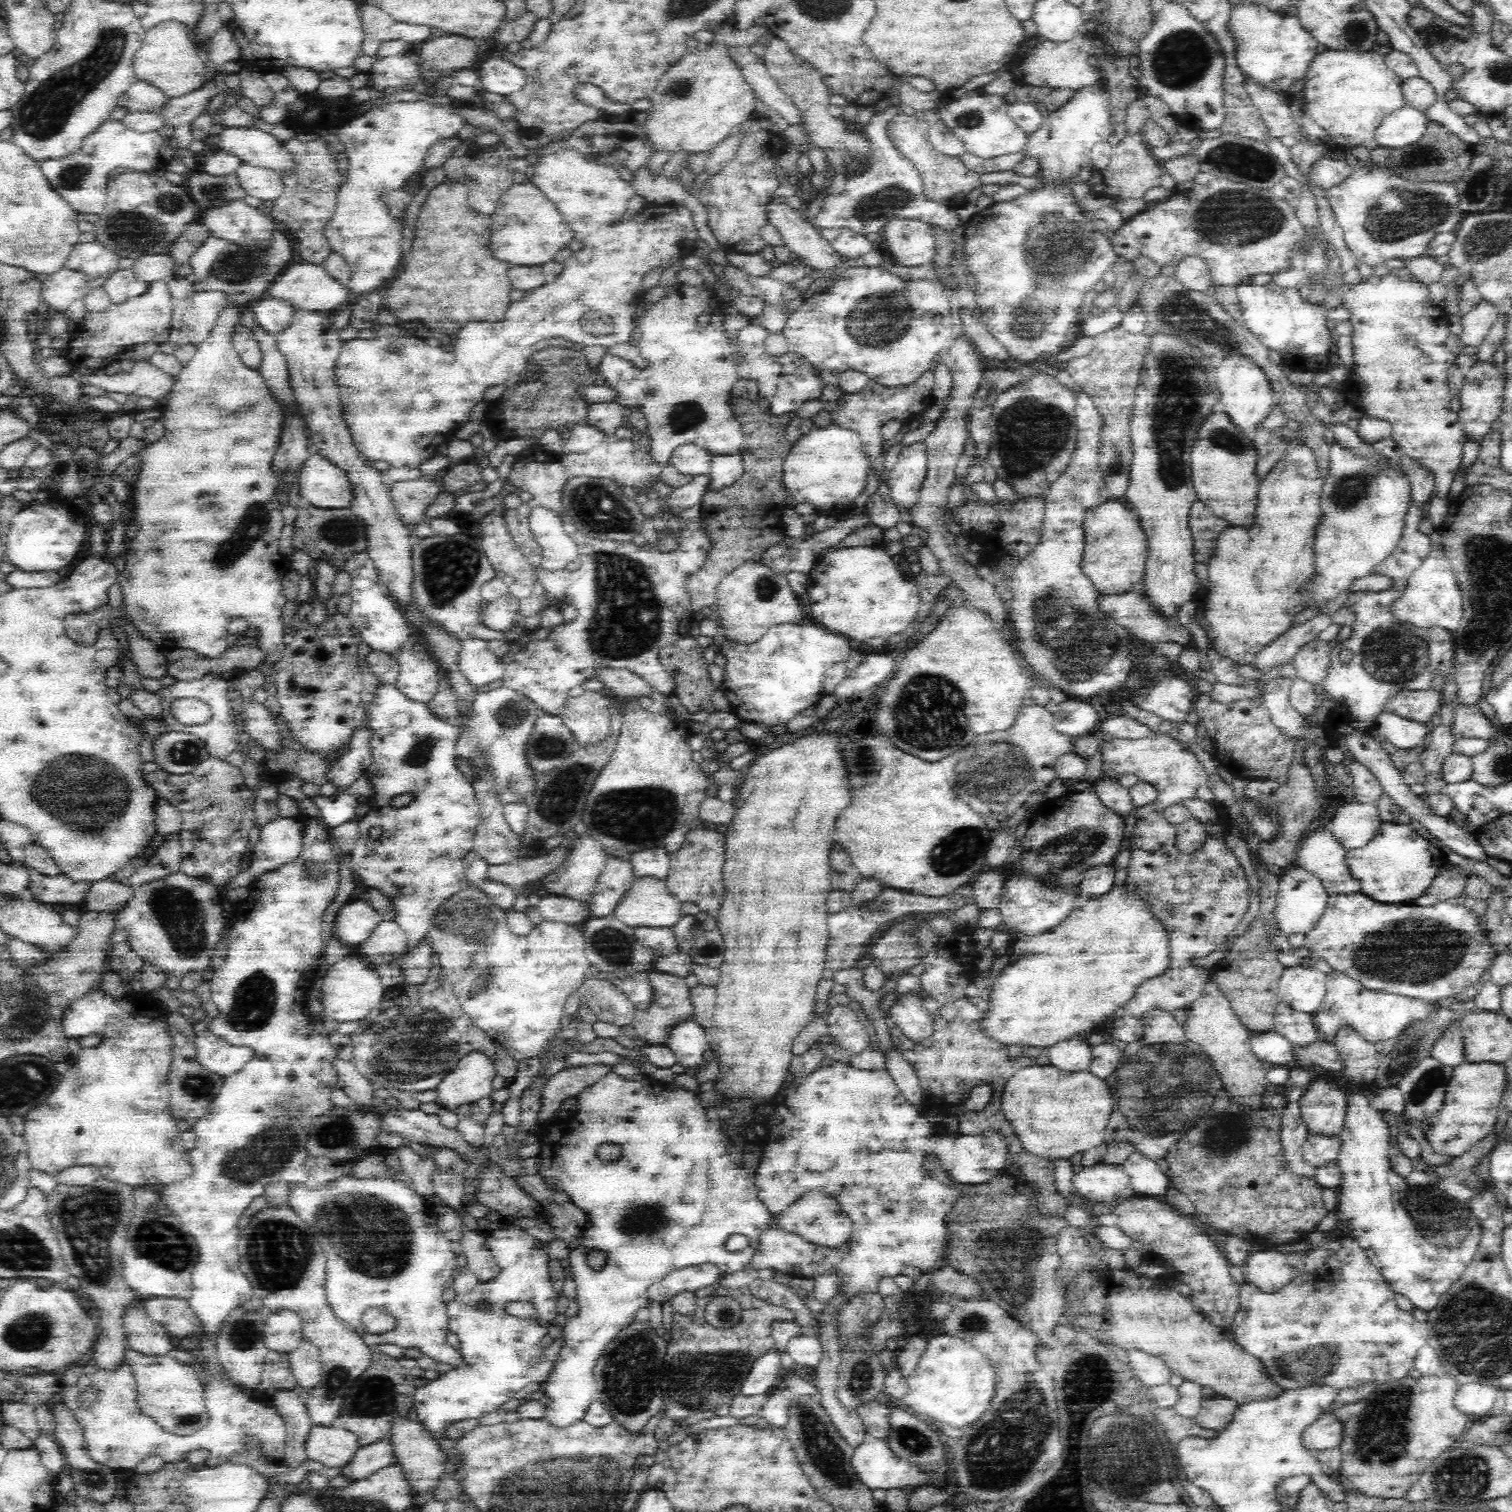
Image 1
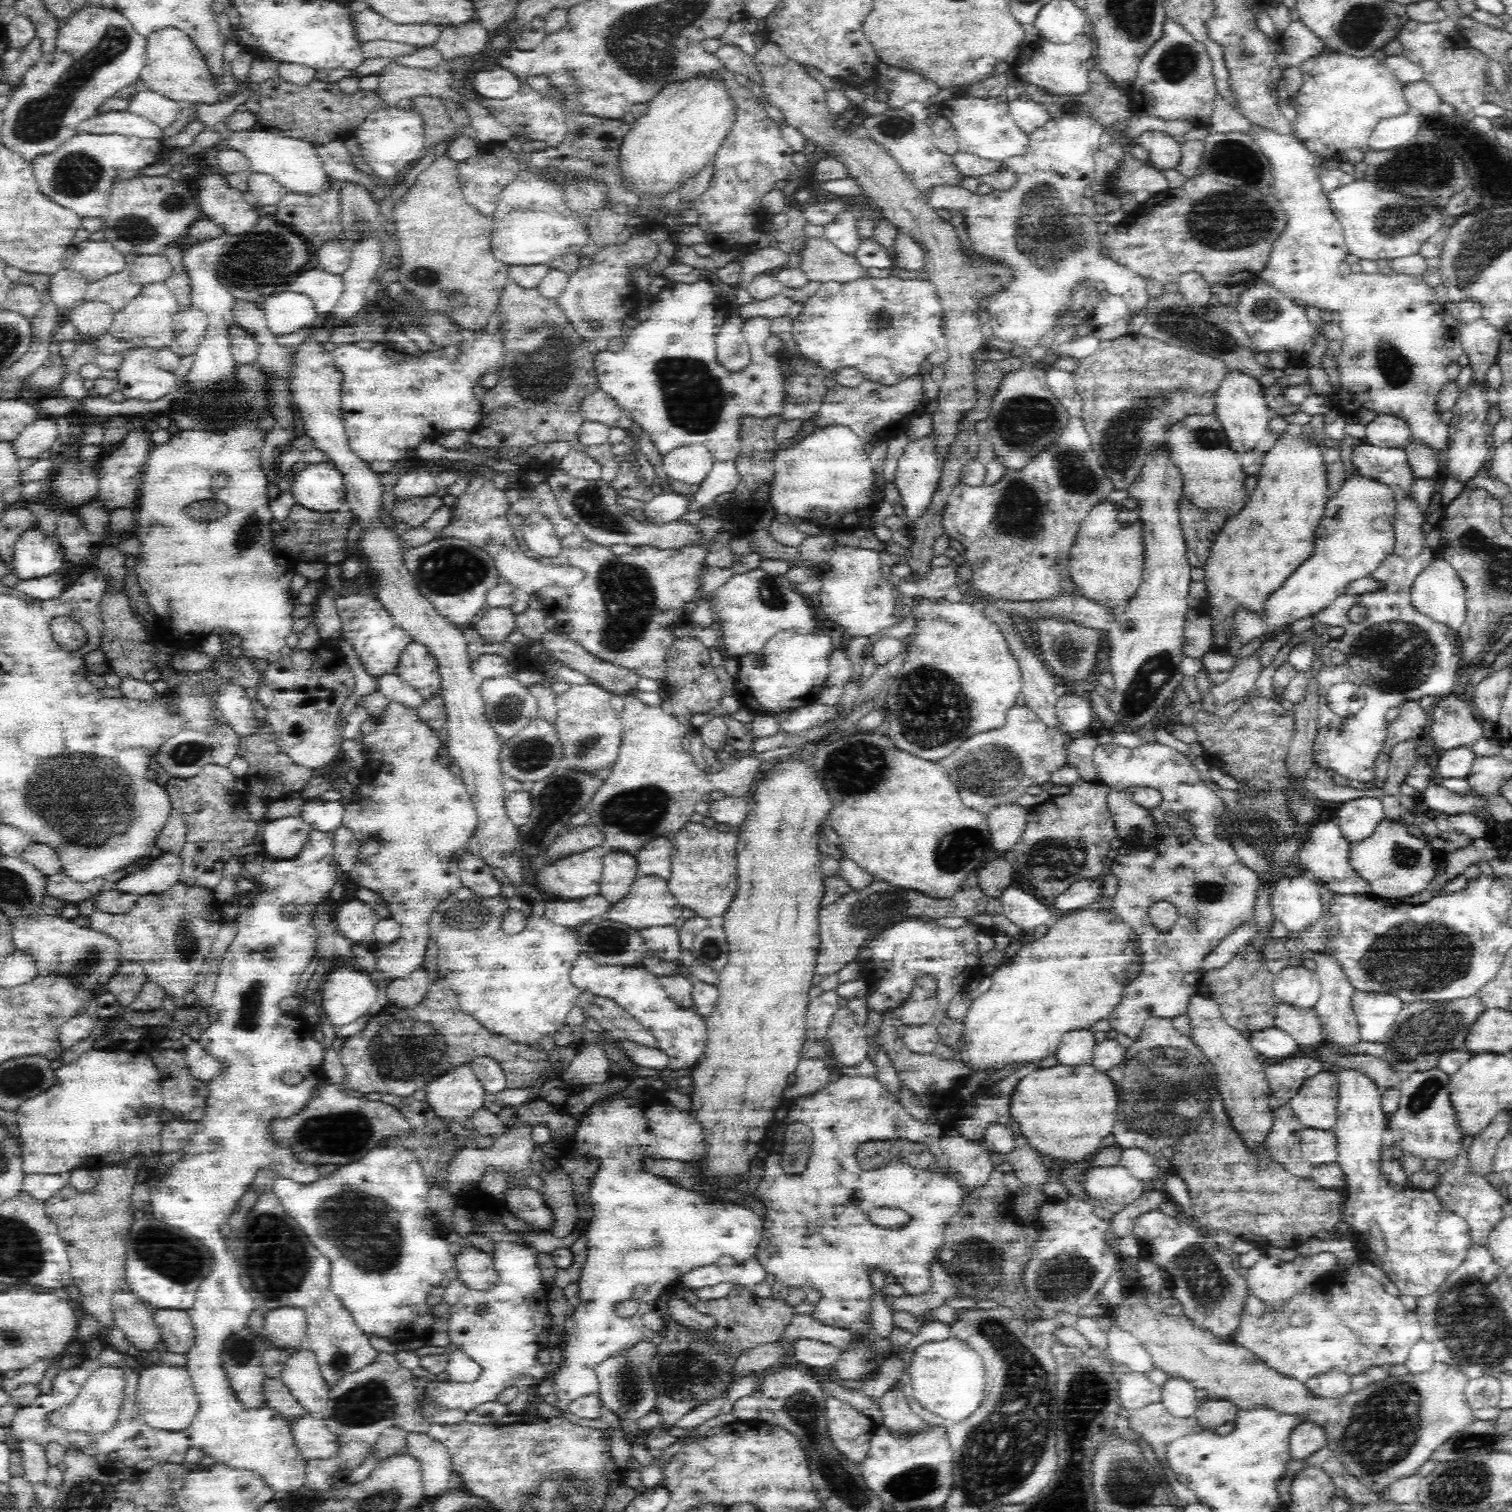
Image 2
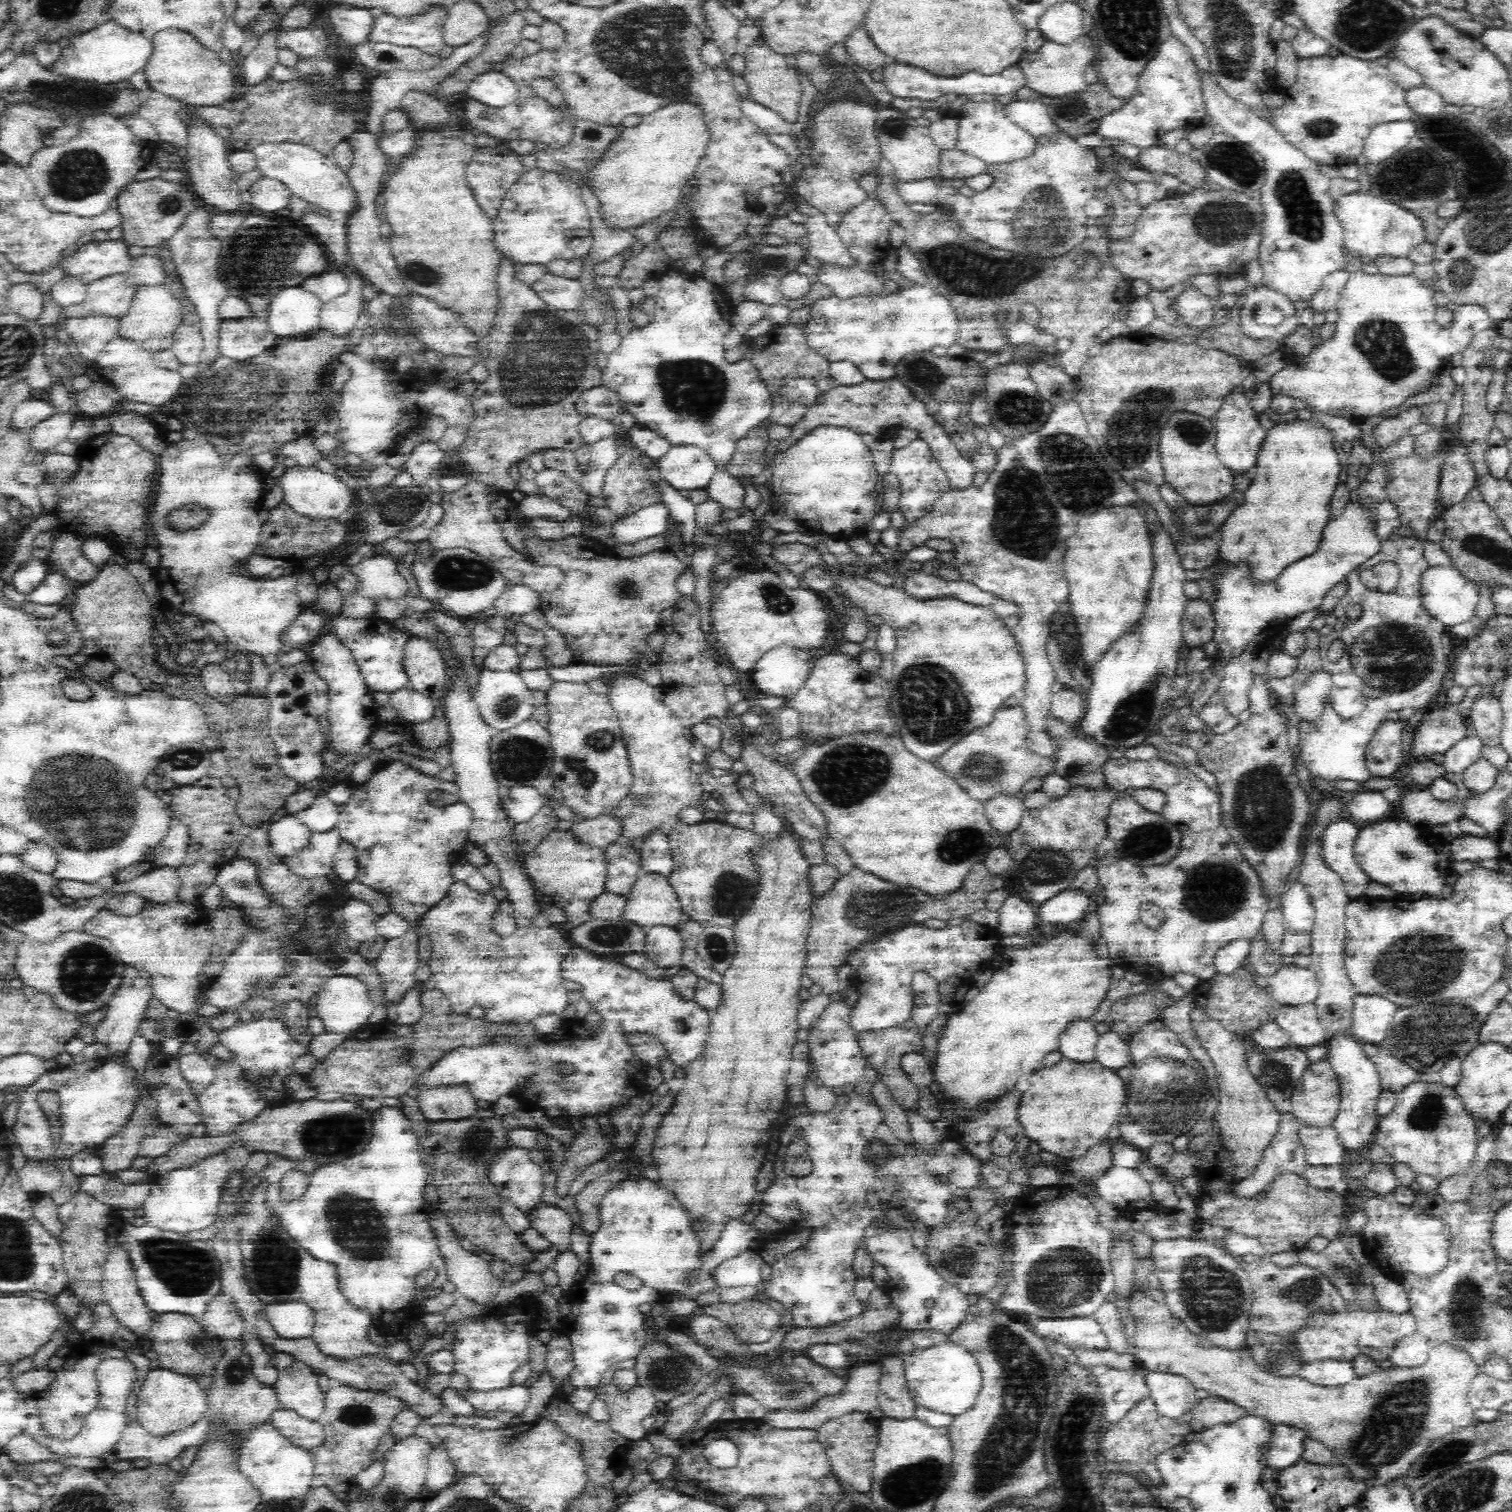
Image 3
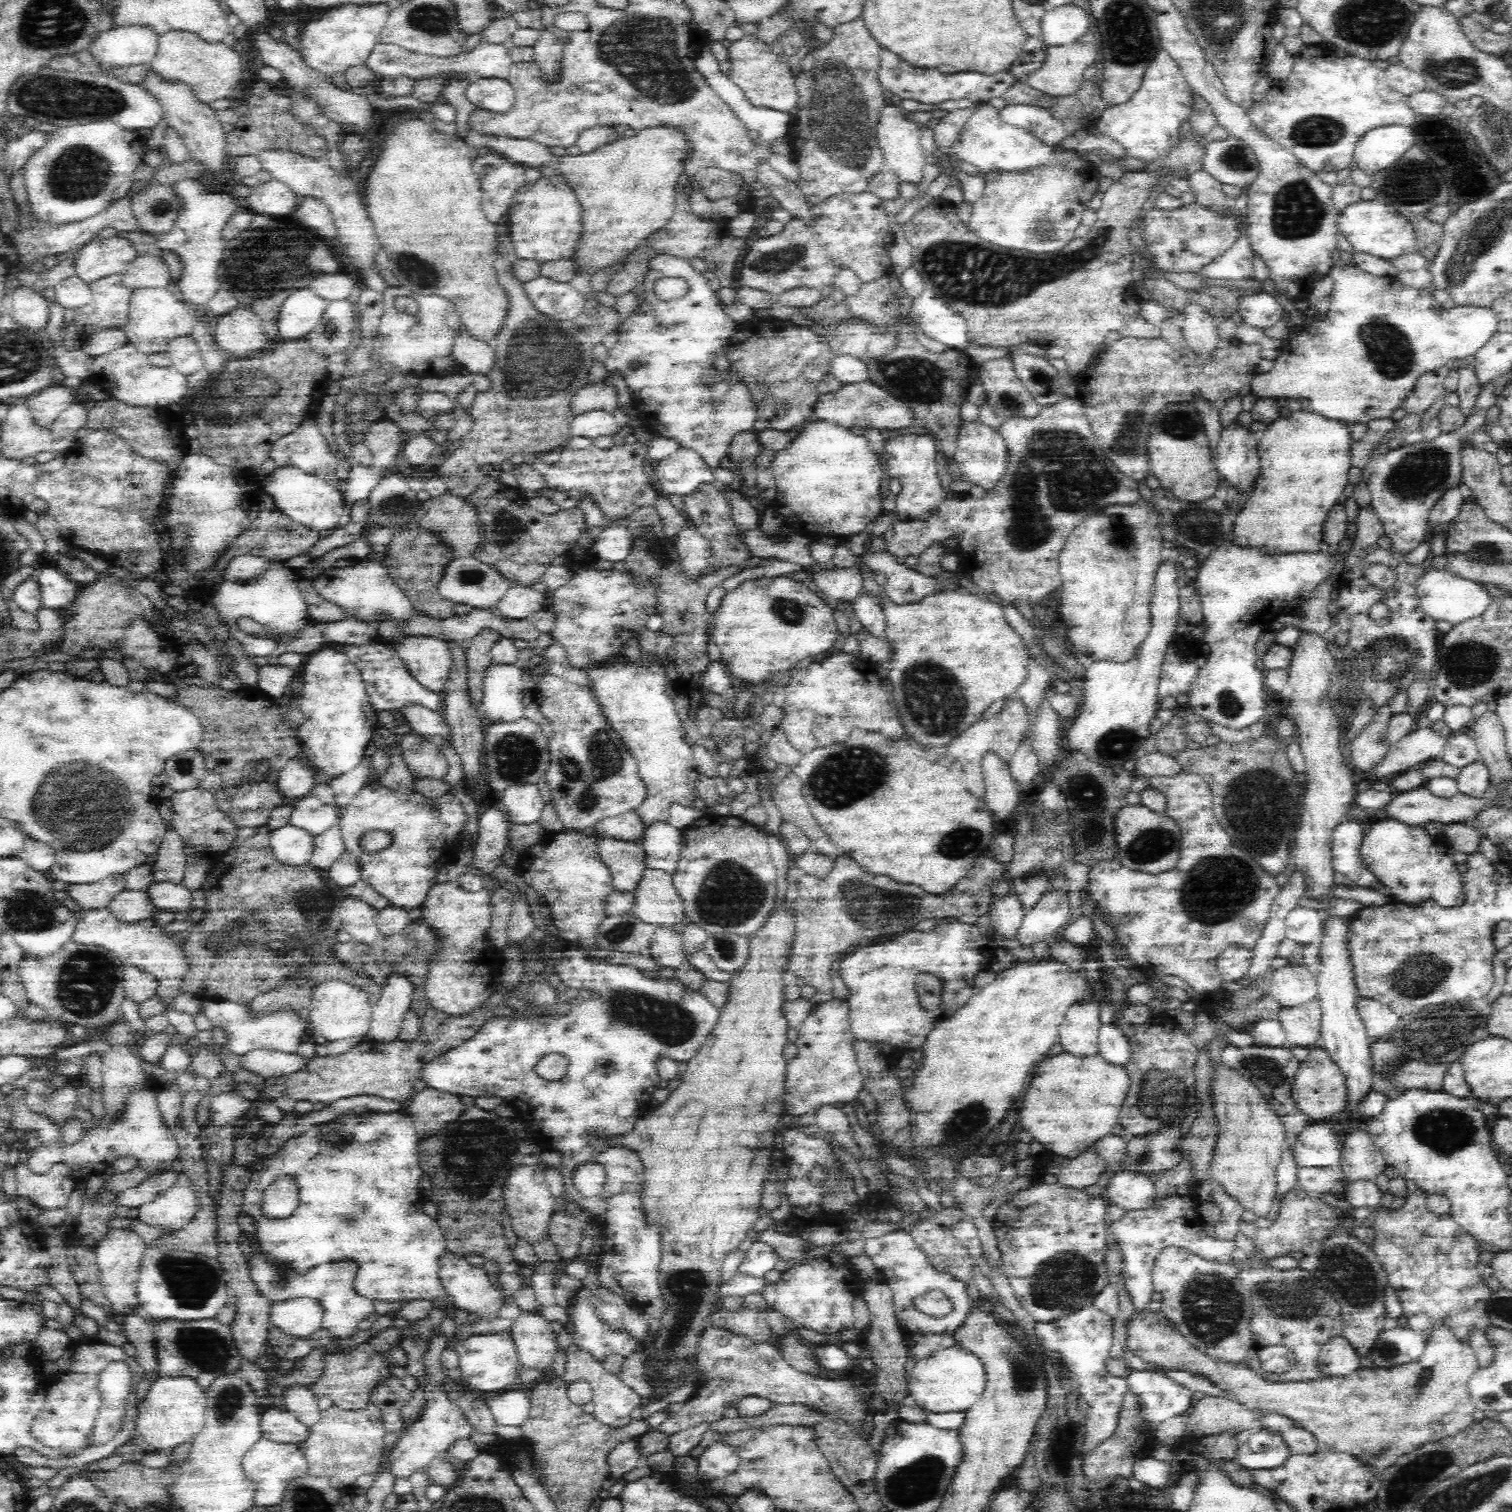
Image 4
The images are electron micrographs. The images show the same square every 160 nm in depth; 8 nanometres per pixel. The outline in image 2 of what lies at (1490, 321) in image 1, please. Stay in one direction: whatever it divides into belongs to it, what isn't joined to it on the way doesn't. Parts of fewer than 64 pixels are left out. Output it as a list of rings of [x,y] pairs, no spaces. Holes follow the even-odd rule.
[[[1486,317],[1462,323],[1458,326],[1458,334],[1463,346],[1463,353],[1474,369],[1474,381],[1486,382],[1487,368],[1497,362],[1499,355],[1499,338],[1502,331],[1492,326]]]

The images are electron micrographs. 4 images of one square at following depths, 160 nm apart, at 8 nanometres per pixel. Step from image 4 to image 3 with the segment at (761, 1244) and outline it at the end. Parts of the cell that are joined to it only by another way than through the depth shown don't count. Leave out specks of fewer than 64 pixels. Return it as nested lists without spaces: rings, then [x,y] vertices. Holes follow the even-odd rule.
[[[759,1251],[742,1253],[740,1256],[722,1261],[711,1270],[711,1278],[718,1287],[760,1286],[764,1262]]]

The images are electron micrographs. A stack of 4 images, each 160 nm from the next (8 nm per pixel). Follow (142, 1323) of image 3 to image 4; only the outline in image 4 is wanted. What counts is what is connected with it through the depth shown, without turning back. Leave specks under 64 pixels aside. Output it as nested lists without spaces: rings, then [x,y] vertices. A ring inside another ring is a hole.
[[[114,1228],[95,1244],[94,1252],[96,1252],[97,1267],[99,1268],[99,1279],[113,1315],[118,1313],[128,1316],[132,1312],[140,1311],[138,1270],[143,1250],[146,1248],[142,1238],[142,1235],[130,1229]]]

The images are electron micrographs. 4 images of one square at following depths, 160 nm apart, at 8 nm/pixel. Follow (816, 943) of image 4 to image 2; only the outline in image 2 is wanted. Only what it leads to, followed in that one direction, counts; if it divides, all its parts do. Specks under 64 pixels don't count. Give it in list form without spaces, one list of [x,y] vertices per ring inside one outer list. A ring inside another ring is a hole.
[[[970,873],[962,883],[961,889],[946,899],[932,898],[930,895],[918,894],[912,890],[898,890],[886,882],[874,882],[864,890],[851,890],[844,898],[820,910],[821,948],[817,959],[816,974],[822,976],[836,976],[847,964],[855,962],[866,944],[882,931],[887,930],[894,923],[904,919],[933,920],[958,916],[972,918],[986,910],[987,896],[982,894],[978,886],[977,873]]]

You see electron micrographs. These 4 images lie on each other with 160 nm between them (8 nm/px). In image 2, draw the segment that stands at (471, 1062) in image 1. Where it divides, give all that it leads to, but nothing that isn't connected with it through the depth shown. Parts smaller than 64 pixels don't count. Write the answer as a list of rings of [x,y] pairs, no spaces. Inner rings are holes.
[[[470,1062],[456,1066],[432,1084],[428,1084],[424,1090],[426,1091],[426,1102],[436,1115],[447,1122],[464,1124],[465,1120],[474,1112],[484,1107],[486,1089],[484,1089],[481,1079],[477,1076],[477,1072],[474,1071],[474,1066]]]

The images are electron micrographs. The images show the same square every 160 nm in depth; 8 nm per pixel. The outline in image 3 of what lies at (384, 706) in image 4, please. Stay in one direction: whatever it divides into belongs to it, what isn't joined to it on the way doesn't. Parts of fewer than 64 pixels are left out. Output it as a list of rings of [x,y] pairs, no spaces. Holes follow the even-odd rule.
[[[339,612],[331,616],[330,626],[336,631],[340,642],[352,653],[355,663],[358,665],[365,685],[370,692],[390,691],[409,687],[407,676],[402,666],[404,646],[411,639],[409,635],[402,633],[394,621],[388,622],[380,616],[370,618],[350,618]]]

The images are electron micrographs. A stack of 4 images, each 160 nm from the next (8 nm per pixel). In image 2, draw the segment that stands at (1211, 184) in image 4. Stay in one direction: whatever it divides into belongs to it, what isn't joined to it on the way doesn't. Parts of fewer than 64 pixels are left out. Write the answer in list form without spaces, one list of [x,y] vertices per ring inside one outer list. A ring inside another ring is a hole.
[[[1146,131],[1137,138],[1136,144],[1144,147],[1150,156],[1148,162],[1158,169],[1174,169],[1181,155],[1181,144],[1162,131]]]

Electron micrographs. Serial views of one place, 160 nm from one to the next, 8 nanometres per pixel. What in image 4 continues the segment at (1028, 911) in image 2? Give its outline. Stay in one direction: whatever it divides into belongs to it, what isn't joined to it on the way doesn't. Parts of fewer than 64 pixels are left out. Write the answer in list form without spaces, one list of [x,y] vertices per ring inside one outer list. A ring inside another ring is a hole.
[[[1012,893],[1000,900],[992,900],[987,914],[990,915],[993,933],[1006,940],[1017,940],[1026,913],[1020,900]]]

